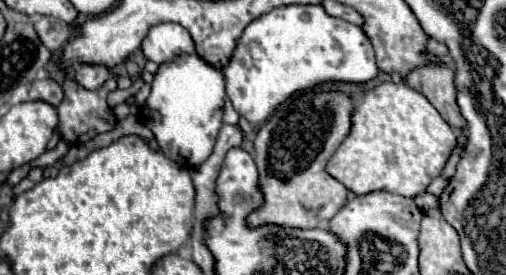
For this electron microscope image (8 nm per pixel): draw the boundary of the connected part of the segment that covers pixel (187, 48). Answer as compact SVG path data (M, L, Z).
M173 22L153 26L143 40L145 58L157 64L163 64L181 54L193 54L193 52L195 52L195 42L189 30Z

